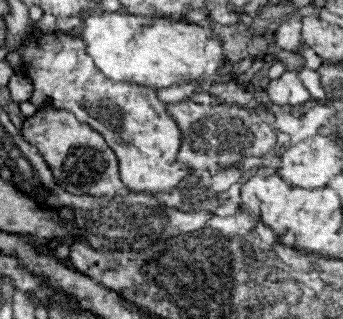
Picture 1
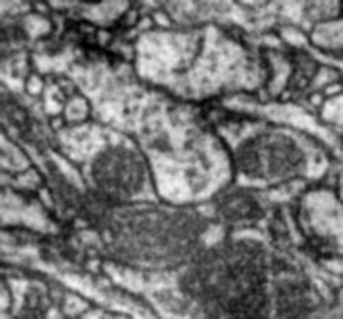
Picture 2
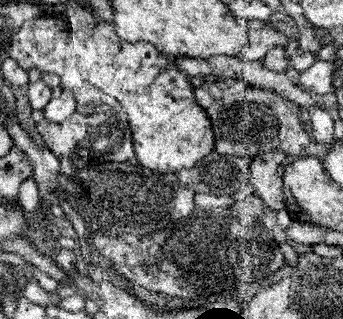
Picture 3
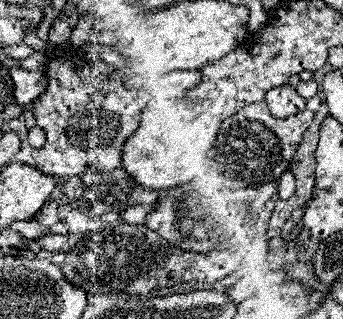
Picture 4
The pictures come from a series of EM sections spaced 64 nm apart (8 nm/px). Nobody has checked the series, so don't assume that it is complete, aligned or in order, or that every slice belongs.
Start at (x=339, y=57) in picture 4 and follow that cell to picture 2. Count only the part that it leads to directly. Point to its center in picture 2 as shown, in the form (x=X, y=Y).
(x=35, y=86)

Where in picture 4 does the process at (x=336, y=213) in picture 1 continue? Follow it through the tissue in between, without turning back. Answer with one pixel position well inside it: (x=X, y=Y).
(x=18, y=191)

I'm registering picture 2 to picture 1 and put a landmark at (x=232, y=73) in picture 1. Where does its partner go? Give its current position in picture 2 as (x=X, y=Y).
(x=285, y=95)

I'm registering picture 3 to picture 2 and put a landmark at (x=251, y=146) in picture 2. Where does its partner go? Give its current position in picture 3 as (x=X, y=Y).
(x=232, y=113)

